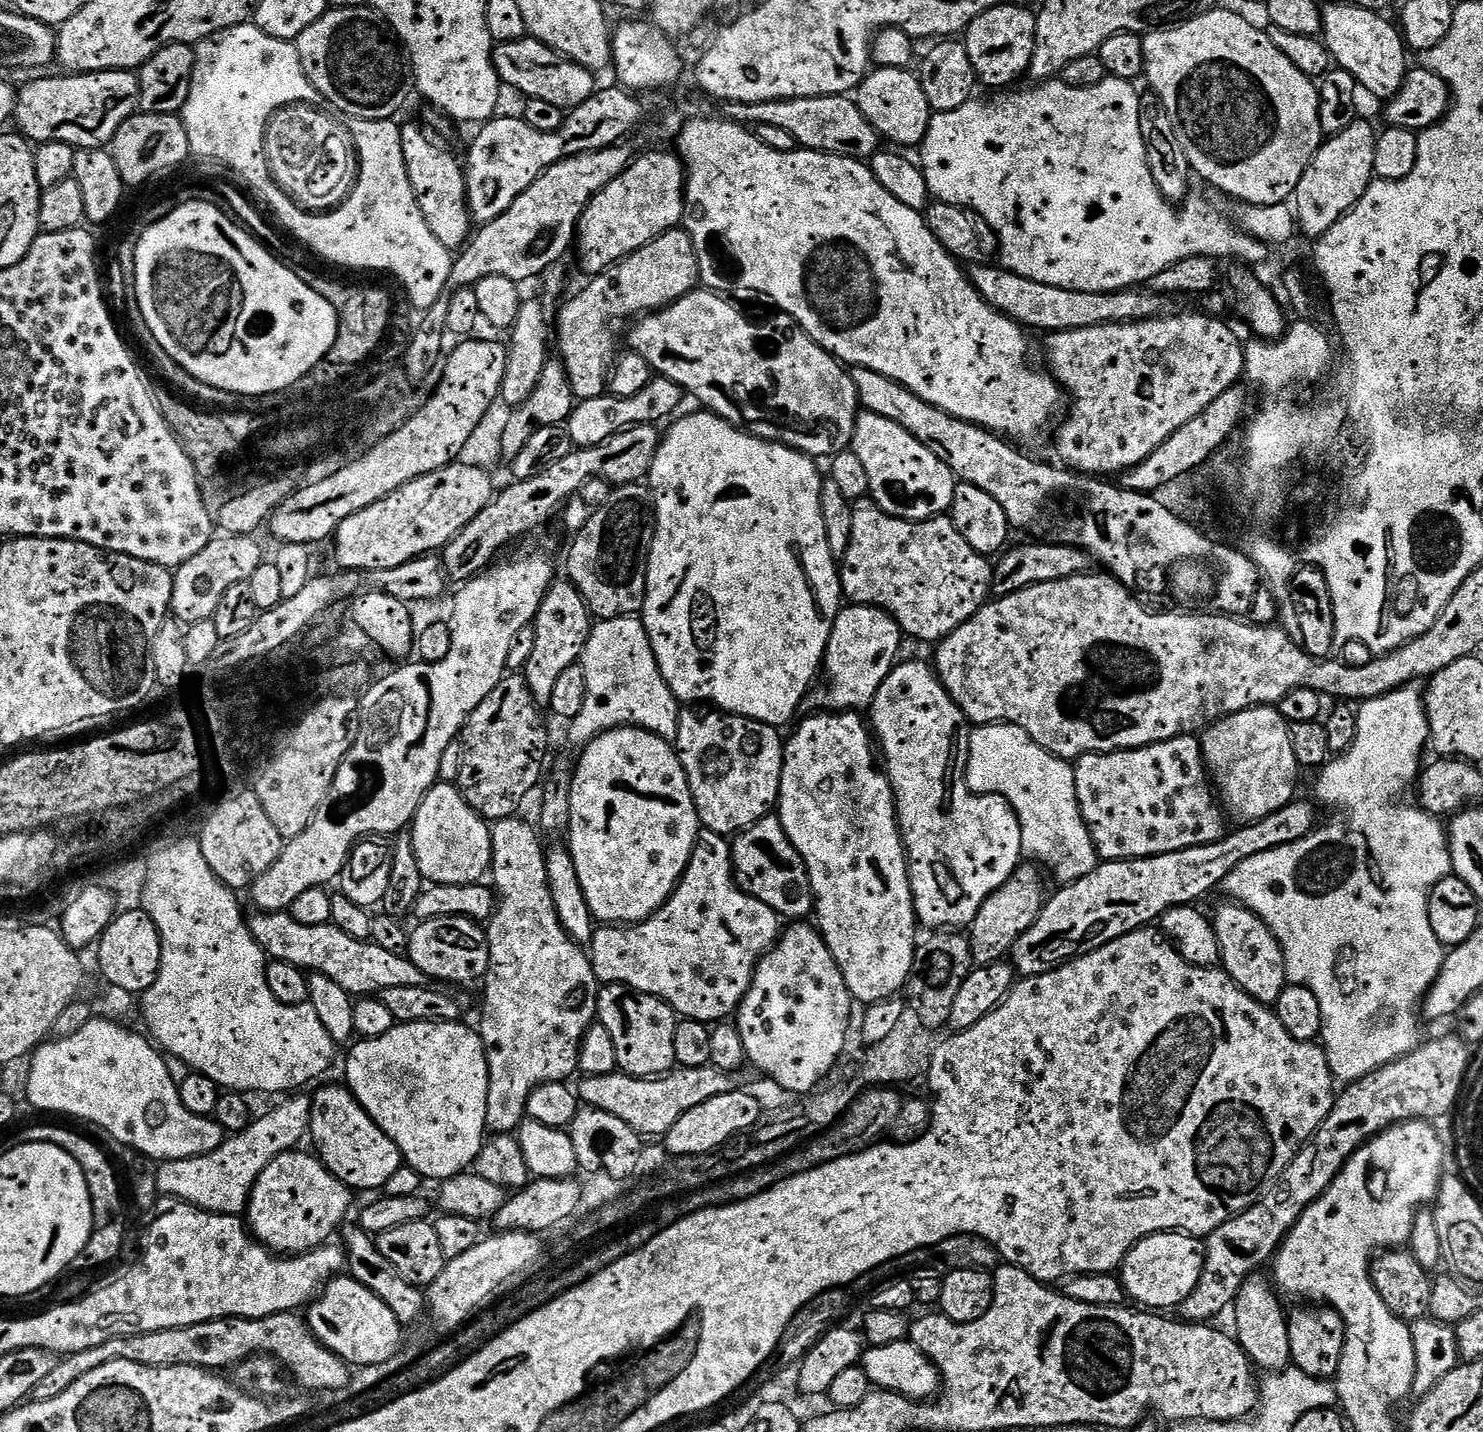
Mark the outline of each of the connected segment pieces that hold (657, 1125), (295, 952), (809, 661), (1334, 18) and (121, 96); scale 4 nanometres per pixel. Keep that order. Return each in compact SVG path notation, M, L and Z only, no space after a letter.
M675 1067L665 1076L649 1078L646 1076L627 1076L619 1070L601 1076L590 1076L581 1079L578 1095L581 1105L606 1110L606 1114L614 1114L614 1118L622 1118L626 1126L634 1129L641 1138L656 1136L663 1138L670 1126L686 1114L686 1110L694 1110L694 1106L702 1106L702 1102L710 1102L710 1098L718 1098L722 1094L737 1091L737 1077L730 1072L723 1072L714 1067L682 1068Z
M257 911L255 915L247 917L248 929L269 961L290 962L290 966L298 966L303 972L322 974L330 978L330 982L338 982L338 986L354 998L376 996L386 990L394 990L394 986L425 987L426 977L422 970L418 970L407 956L389 954L371 940L350 938L350 934L346 934L346 930L338 930L336 924L302 926L302 922L294 922L291 911Z
M699 411L692 412L689 416L681 415L675 421L677 424L669 432L663 433L646 477L656 510L656 533L648 559L646 598L642 613L644 629L652 643L662 678L677 700L688 706L695 705L695 700L701 700L704 703L701 705L715 706L722 712L733 712L736 716L745 716L763 724L781 726L799 710L808 687L809 692L813 687L812 679L821 671L824 651L842 607L838 560L830 550L826 526L822 522L822 476L816 473L817 461L806 453L787 448L784 444L760 440L748 432L741 432L713 412Z
M1346 2L1340 4L1325 3L1324 30L1322 39L1328 48L1329 57L1339 67L1346 69L1357 85L1364 88L1381 102L1392 100L1402 90L1402 82L1410 67L1409 49L1406 47L1400 29L1395 23L1387 20L1387 15L1371 12L1358 6L1350 6Z
M132 70L111 72L82 72L79 74L59 74L45 80L32 80L16 94L16 114L14 124L19 135L37 145L46 142L66 142L71 148L104 148L111 145L114 134L122 122L137 115L140 107L140 78Z

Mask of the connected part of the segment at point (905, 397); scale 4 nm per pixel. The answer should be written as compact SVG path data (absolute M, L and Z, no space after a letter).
M853 367L851 373L863 411L882 414L882 418L898 422L902 430L918 438L922 446L926 446L937 458L946 462L957 481L978 486L978 490L986 490L986 494L990 494L990 498L994 498L994 502L998 502L998 506L1006 510L1006 518L1013 529L1028 528L1031 524L1038 523L1048 499L1071 486L1073 477L1063 467L1051 468L1048 464L1031 460L1026 453L1011 448L1016 446L997 433L946 414L930 402L918 398L918 394L914 394L906 386L865 368Z

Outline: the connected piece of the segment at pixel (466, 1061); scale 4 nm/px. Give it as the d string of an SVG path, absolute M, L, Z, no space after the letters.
M434 1020L397 1023L396 1027L382 1034L382 1038L357 1039L348 1050L347 1087L366 1114L370 1114L373 1122L398 1146L407 1167L418 1170L425 1181L443 1182L452 1176L467 1173L475 1165L488 1127L488 1063L484 1043L475 1027L467 1028L464 1022Z

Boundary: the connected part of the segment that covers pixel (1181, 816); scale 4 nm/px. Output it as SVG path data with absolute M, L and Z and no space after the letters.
M1195 735L1176 736L1166 742L1130 748L1126 752L1088 752L1075 761L1074 771L1076 801L1101 861L1161 856L1190 846L1206 846L1225 835L1226 816L1214 795L1204 763L1204 750Z

